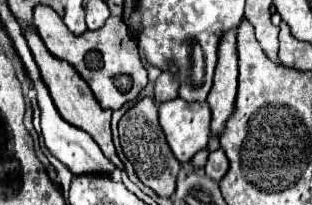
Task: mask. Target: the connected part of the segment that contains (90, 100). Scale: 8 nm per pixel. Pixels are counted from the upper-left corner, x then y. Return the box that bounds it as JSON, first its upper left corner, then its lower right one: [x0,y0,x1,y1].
[26,28,124,168]

